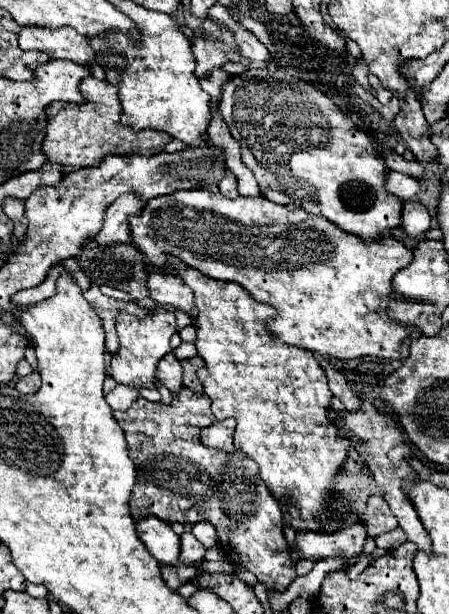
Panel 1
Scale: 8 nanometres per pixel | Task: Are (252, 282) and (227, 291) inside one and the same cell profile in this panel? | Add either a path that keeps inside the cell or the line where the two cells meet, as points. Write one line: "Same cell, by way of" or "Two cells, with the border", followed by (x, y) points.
Two cells, with the border (195, 269), (200, 270), (209, 278), (214, 278), (215, 280), (240, 284), (249, 292), (252, 299), (272, 306), (275, 311), (274, 316)

